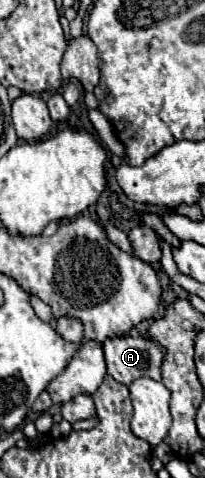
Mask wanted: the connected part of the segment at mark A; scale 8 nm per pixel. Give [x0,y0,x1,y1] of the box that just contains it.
[103,334,167,386]

